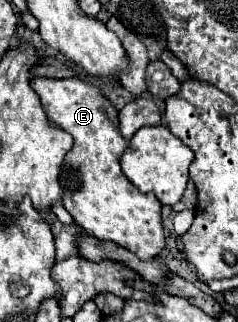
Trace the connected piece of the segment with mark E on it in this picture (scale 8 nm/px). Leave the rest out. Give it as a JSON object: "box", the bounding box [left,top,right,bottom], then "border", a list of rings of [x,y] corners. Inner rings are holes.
{"box":[31,78,165,260],"border":[[[33,78],[31,88],[41,98],[49,122],[73,136],[73,148],[65,156],[69,168],[67,180],[63,182],[63,206],[75,224],[97,240],[117,242],[141,260],[159,256],[165,246],[161,204],[153,194],[141,194],[119,166],[127,140],[119,132],[117,110],[111,102],[93,84],[81,78]]]}

